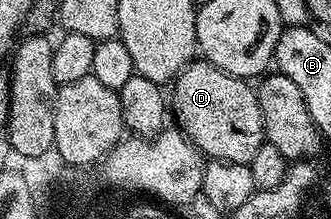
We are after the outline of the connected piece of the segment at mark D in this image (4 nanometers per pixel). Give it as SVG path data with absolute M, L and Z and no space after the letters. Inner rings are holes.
M198 62L190 63L189 67L179 73L177 79L172 81L171 89L173 88L173 96L171 92L171 116L173 116L177 121L175 121L176 127L180 131L184 132L186 138L188 138L197 147L197 151L201 153L202 157L208 158L209 160L229 160L232 164L249 164L251 158L255 158L255 150L259 150L259 146L266 143L265 138L265 127L263 126L263 114L261 113L261 107L259 106L259 98L257 97L256 87L248 79L232 76L227 74L223 70L219 70L208 62Z

